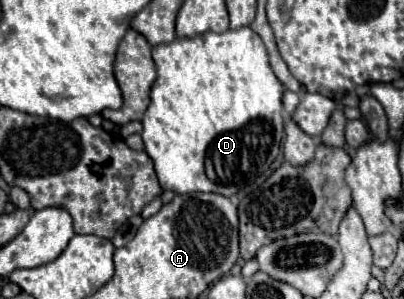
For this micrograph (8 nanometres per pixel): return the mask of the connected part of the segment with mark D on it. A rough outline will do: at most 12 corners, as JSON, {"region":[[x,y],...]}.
{"region":[[249,27],[153,47],[161,189],[233,197],[283,139]]}

